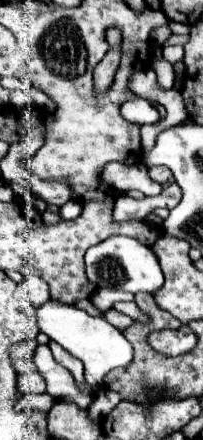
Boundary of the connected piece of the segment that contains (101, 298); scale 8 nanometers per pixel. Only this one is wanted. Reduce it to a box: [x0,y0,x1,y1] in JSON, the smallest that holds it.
[91,290,133,312]

